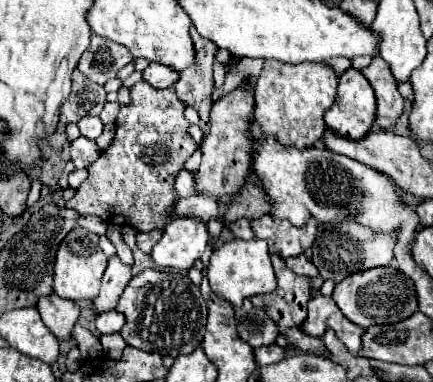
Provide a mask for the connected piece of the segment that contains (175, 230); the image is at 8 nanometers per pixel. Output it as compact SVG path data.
M174 219L164 229L162 239L154 245L150 257L160 267L190 269L202 257L208 243L208 229L194 219Z

